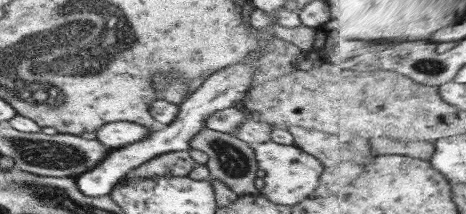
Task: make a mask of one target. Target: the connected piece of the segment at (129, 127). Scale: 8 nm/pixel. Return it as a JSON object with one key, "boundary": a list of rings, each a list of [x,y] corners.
{"boundary":[[[115,121],[115,123],[105,123],[96,132],[98,143],[105,145],[109,149],[117,149],[122,146],[142,141],[150,135],[146,127],[137,123],[127,123],[127,121]]]}

